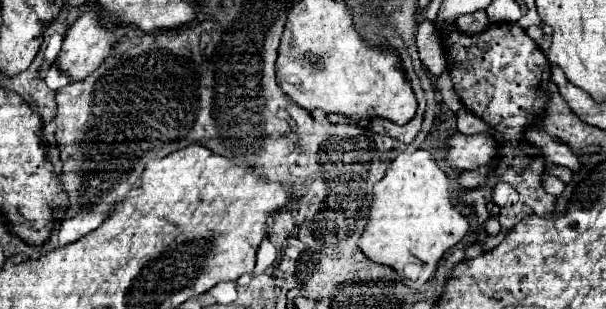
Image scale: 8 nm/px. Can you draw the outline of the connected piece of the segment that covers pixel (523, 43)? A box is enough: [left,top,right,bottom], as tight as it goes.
[438,22,556,252]

